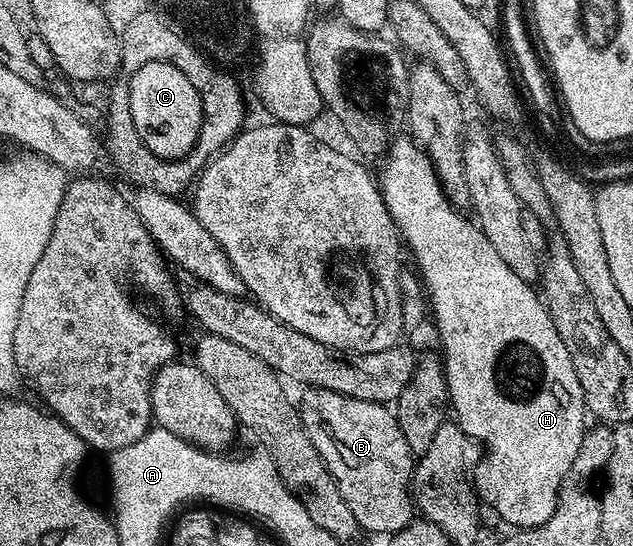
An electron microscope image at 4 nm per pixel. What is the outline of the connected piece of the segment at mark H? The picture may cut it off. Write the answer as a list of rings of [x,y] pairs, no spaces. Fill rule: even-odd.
[[[403,134],[391,141],[390,148],[385,153],[382,161],[384,172],[378,173],[377,183],[379,191],[383,193],[383,201],[393,218],[395,227],[399,230],[402,243],[411,247],[411,252],[415,255],[414,267],[423,281],[426,299],[429,301],[429,312],[435,316],[435,328],[439,331],[439,344],[443,347],[441,359],[443,362],[443,373],[447,379],[447,398],[450,411],[453,413],[453,420],[458,424],[464,434],[470,436],[473,441],[478,441],[485,449],[485,455],[473,471],[473,487],[481,497],[482,503],[487,504],[515,530],[525,528],[536,528],[549,518],[555,509],[555,503],[559,497],[559,484],[563,480],[563,475],[571,471],[573,458],[577,458],[577,450],[581,447],[581,438],[585,431],[583,419],[588,419],[589,413],[586,404],[583,403],[583,391],[581,382],[577,382],[577,370],[573,370],[573,362],[569,358],[569,350],[565,350],[565,342],[557,334],[557,326],[553,326],[553,318],[549,314],[546,304],[543,303],[542,295],[535,292],[528,281],[517,278],[509,266],[505,266],[505,261],[497,255],[497,250],[489,243],[489,238],[479,229],[478,223],[474,219],[462,216],[460,209],[452,201],[448,200],[442,184],[439,183],[439,176],[435,173],[435,168],[431,165],[431,159],[426,152],[415,143],[410,135]]]

